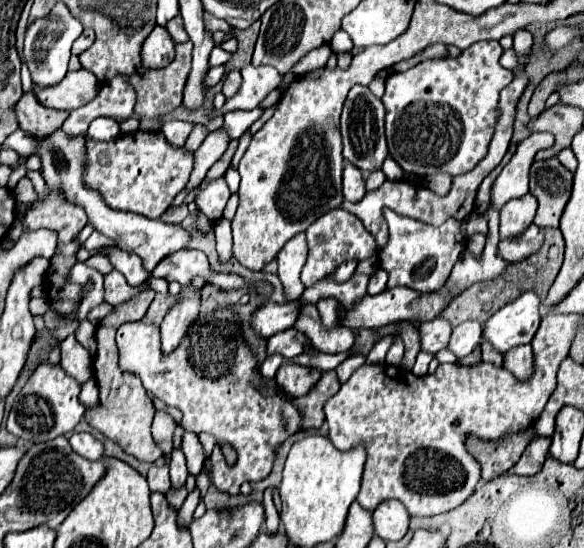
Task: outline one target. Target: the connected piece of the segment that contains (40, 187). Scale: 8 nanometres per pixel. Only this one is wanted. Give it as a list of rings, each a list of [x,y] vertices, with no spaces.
[[[27,171],[26,174],[31,182],[33,183],[33,188],[35,188],[35,192],[37,192],[37,200],[41,200],[41,196],[45,196],[45,192],[47,192],[47,184],[45,184],[45,180],[43,180],[43,176],[38,171]]]

